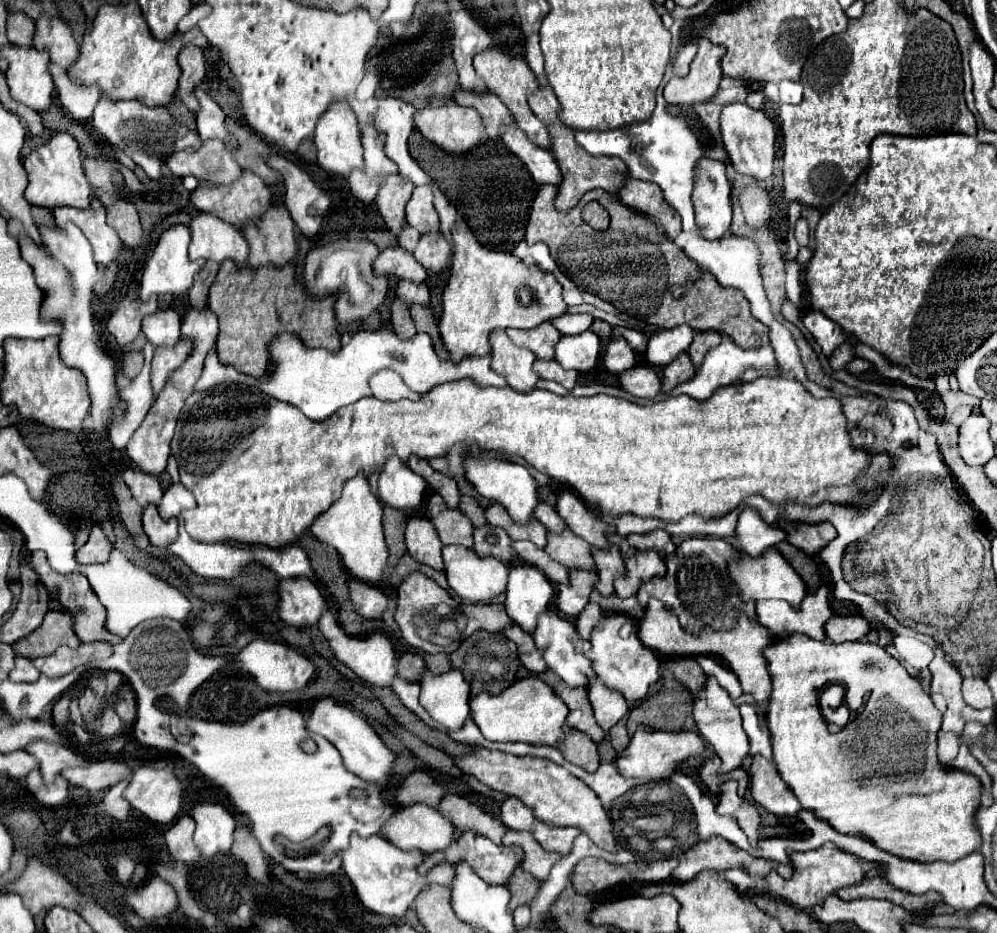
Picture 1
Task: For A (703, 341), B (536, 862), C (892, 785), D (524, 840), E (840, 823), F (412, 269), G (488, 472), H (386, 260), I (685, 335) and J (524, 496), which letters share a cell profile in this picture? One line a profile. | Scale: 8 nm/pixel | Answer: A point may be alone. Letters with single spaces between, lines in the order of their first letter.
A
B D
C E
F H
G J
I

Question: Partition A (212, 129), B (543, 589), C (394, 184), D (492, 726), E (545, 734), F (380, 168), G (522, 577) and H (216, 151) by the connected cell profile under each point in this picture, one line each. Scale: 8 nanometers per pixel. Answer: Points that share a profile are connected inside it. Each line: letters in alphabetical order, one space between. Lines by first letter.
A
B G
C
D E
F
H

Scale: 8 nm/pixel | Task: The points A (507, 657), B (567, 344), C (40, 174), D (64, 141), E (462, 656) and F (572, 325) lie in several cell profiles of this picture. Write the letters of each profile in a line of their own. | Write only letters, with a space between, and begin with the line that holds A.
A E
B
C D
F

